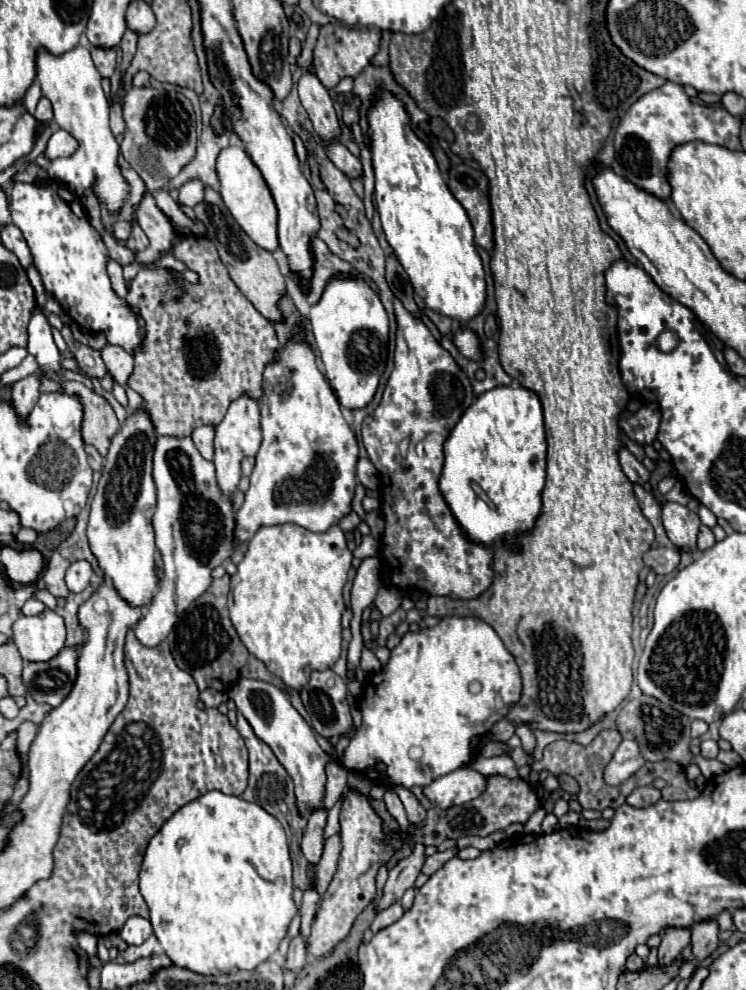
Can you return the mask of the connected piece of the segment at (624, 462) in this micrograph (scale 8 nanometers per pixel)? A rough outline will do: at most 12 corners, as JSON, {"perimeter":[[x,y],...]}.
{"perimeter":[[620,448],[618,458],[630,482],[648,482],[650,472]]}

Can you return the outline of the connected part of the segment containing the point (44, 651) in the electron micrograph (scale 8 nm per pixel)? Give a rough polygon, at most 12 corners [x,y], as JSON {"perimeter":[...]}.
{"perimeter":[[52,610],[20,616],[14,644],[26,662],[64,648],[64,620]]}

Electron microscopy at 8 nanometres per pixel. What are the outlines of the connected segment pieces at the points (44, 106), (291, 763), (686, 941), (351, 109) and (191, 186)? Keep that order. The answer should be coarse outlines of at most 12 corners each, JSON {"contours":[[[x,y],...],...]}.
{"contours":[[[44,96],[34,116],[44,124],[52,120],[52,106]],[[264,680],[228,696],[292,776],[302,814],[322,802],[324,766],[310,724]],[[664,930],[660,968],[670,966],[686,946],[690,930]],[[354,98],[348,106],[344,106],[342,122],[352,126],[358,122],[356,112],[360,102]],[[198,180],[180,186],[178,202],[198,206],[204,200],[204,186]]]}

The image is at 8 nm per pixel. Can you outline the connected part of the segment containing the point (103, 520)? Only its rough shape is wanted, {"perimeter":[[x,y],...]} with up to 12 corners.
{"perimeter":[[146,406],[112,438],[90,548],[132,606],[158,584]]}

